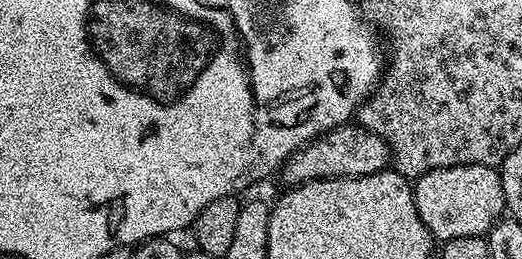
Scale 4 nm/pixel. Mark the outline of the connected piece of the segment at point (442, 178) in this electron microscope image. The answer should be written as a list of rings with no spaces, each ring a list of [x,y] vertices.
[[[438,167],[414,180],[413,190],[421,221],[425,221],[432,236],[439,241],[474,235],[486,236],[505,215],[503,177],[494,167]]]

